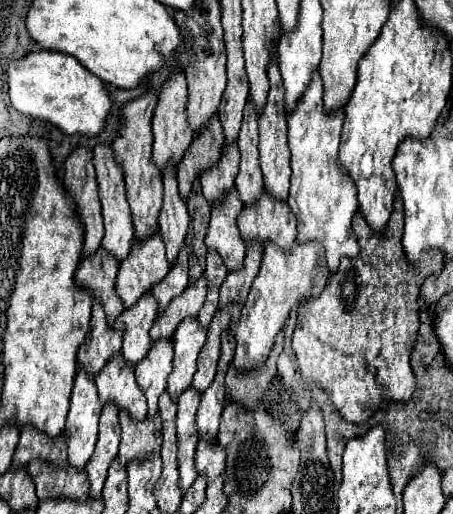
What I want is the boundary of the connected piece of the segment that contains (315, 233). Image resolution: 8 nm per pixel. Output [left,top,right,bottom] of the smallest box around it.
[287,73,359,273]

